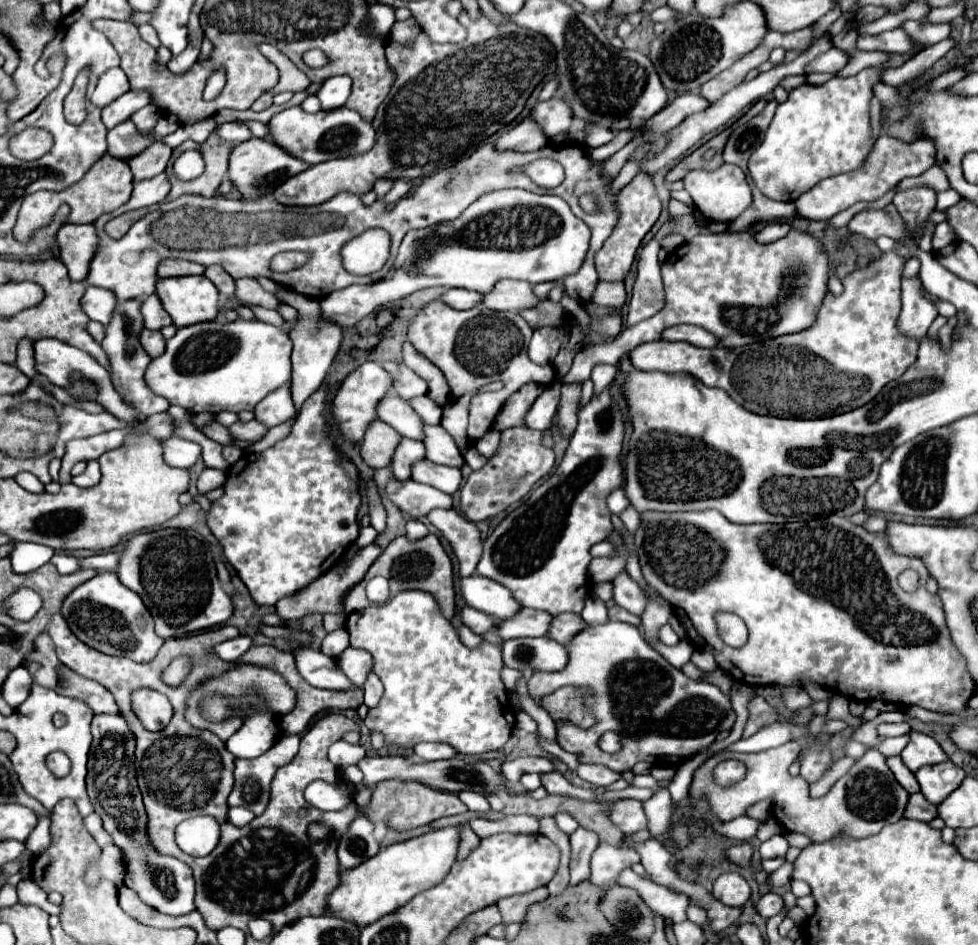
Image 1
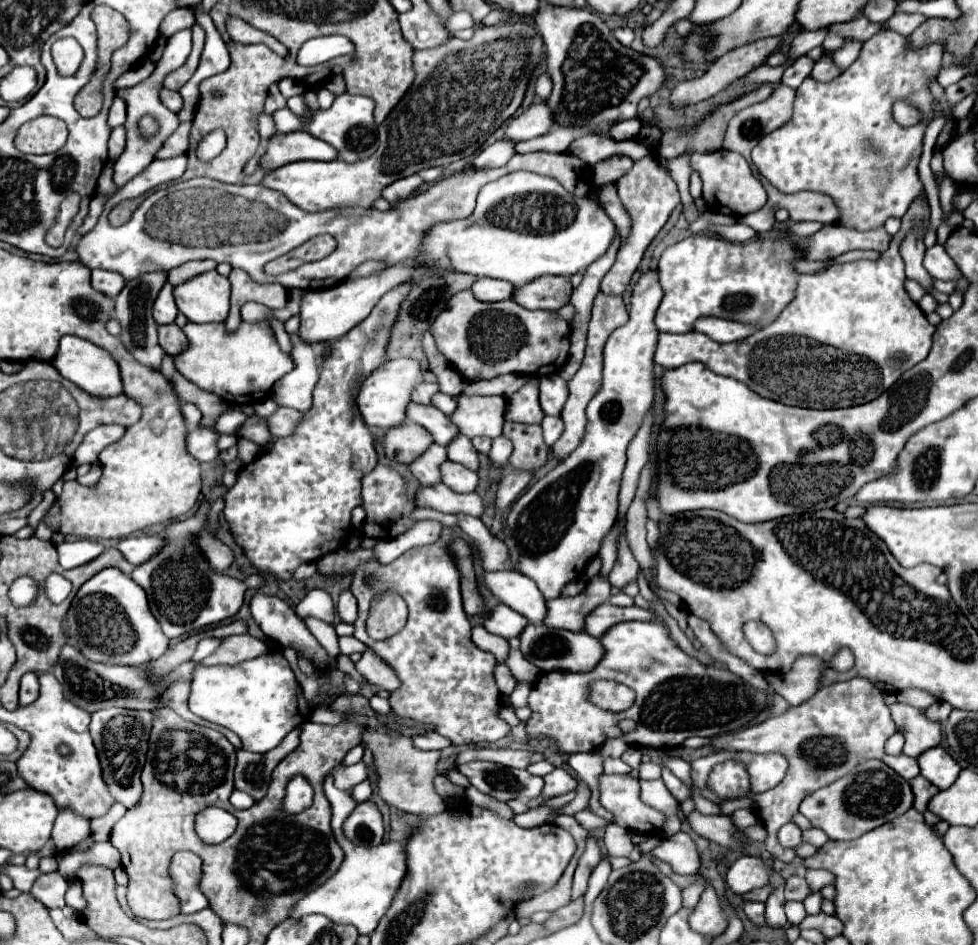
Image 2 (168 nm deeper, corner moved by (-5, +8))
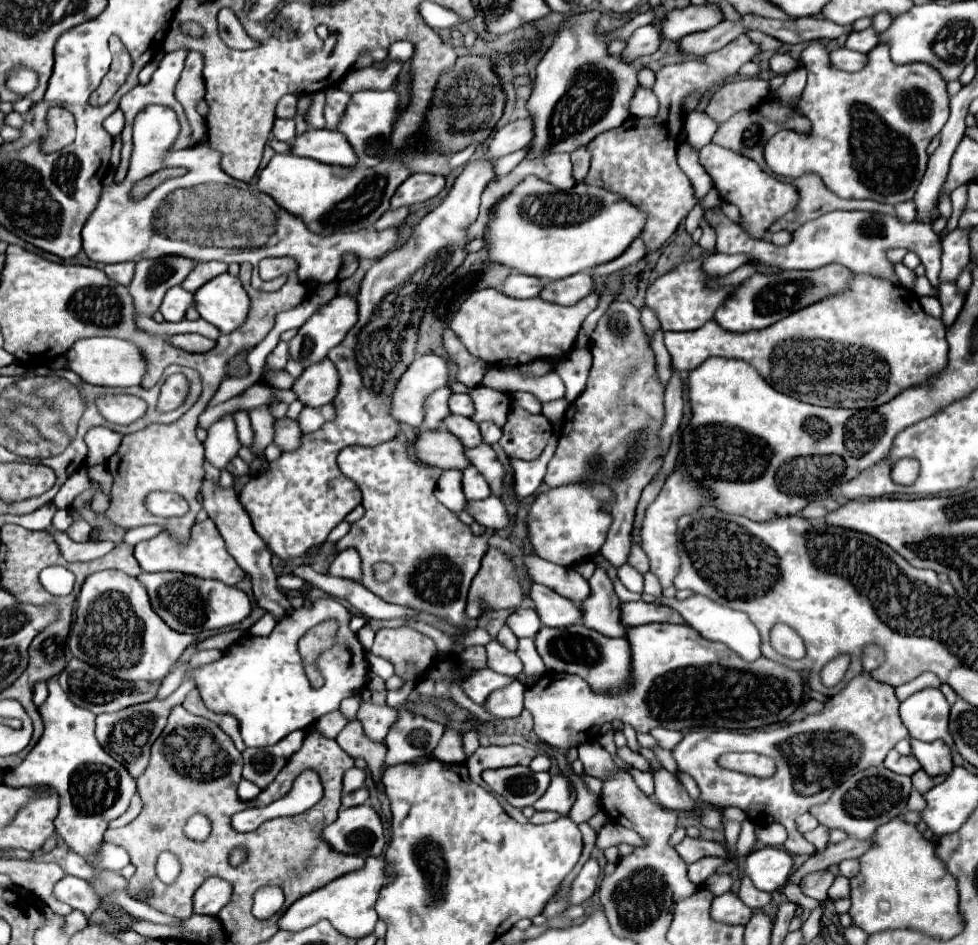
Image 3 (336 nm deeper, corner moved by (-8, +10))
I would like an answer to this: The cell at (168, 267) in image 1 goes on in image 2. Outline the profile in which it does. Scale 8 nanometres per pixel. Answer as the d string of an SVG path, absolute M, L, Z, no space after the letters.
M187 261L187 263L171 269L167 273L167 281L171 285L179 285L179 283L183 283L183 281L187 281L187 279L199 275L199 273L205 273L205 271L215 269L215 265L217 265L215 261Z

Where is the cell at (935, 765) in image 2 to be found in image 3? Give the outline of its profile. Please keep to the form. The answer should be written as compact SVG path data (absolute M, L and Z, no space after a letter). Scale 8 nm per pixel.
M910 739L912 743L912 755L920 761L922 769L934 777L934 775L946 775L952 771L952 753L950 747L938 739L934 743L922 743L918 739Z

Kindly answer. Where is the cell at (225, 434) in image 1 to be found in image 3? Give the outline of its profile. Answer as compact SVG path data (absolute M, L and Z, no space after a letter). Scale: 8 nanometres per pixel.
M278 419L274 429L276 429L274 443L282 451L296 451L298 449L298 443L302 439L302 431L300 431L296 421L292 421L292 419Z

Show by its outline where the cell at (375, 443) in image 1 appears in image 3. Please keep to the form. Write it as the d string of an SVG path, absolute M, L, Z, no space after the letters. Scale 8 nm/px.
M446 429L440 431L424 431L416 441L418 457L440 469L458 469L464 471L470 467L470 459L466 459L466 447Z

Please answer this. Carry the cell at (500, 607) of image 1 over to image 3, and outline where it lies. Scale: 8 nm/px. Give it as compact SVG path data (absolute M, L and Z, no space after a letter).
M534 583L530 589L530 597L536 603L536 613L540 615L542 623L548 627L570 627L582 621L580 605L558 595L546 585Z

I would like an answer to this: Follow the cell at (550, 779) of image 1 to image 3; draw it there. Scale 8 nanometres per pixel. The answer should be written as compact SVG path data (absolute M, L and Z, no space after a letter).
M554 775L544 797L540 797L532 807L536 811L556 811L568 817L574 801L576 801L576 791L570 787L568 779L562 775Z

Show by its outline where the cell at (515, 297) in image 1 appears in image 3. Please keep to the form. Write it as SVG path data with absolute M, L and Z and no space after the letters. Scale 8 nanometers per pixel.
M578 273L566 279L546 283L546 289L540 293L542 299L558 305L572 305L596 291L596 283L588 273Z

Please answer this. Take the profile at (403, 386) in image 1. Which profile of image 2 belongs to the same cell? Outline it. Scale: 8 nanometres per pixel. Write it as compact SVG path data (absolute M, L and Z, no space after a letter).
M421 381L419 385L415 385L413 393L411 393L411 399L415 403L423 403L423 405L429 405L431 403L431 397L439 391L437 383L427 383L427 381Z

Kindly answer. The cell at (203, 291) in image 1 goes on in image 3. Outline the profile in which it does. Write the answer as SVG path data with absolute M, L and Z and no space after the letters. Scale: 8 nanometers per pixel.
M224 273L208 281L194 293L194 303L202 319L216 325L222 333L236 331L248 317L250 297L240 279Z

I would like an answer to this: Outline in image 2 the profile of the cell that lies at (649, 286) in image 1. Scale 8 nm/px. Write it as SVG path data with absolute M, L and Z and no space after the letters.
M647 271L641 275L641 279L633 287L631 297L631 311L629 321L615 329L603 349L603 381L599 391L593 395L593 399L587 405L587 427L585 435L579 443L579 447L565 457L553 471L549 471L543 479L533 483L513 505L503 525L503 543L509 549L509 559L513 567L531 577L545 599L555 599L563 595L565 585L579 579L585 565L597 555L601 539L609 533L609 529L617 521L617 507L619 507L619 485L621 475L627 461L627 447L633 441L635 433L639 431L645 413L649 411L653 403L653 385L655 385L655 373L653 373L653 351L657 345L659 331L655 329L653 317L655 311L663 299L665 291L659 285L657 271Z

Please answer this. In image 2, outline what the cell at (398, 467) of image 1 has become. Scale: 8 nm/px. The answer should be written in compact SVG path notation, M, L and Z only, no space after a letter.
M433 443L427 449L427 453L421 453L413 463L409 463L409 469L411 469L413 477L419 479L419 483L423 483L423 485L435 485L435 483L441 481L441 477L439 477L439 465L443 461L447 461L445 447Z

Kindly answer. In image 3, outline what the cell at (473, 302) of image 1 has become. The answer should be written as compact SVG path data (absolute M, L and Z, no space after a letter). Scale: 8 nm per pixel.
M514 273L514 275L510 275L510 279L504 281L504 285L500 289L502 289L502 293L506 293L510 297L530 299L530 297L538 297L542 293L544 285L546 285L546 281L542 281L542 279Z

